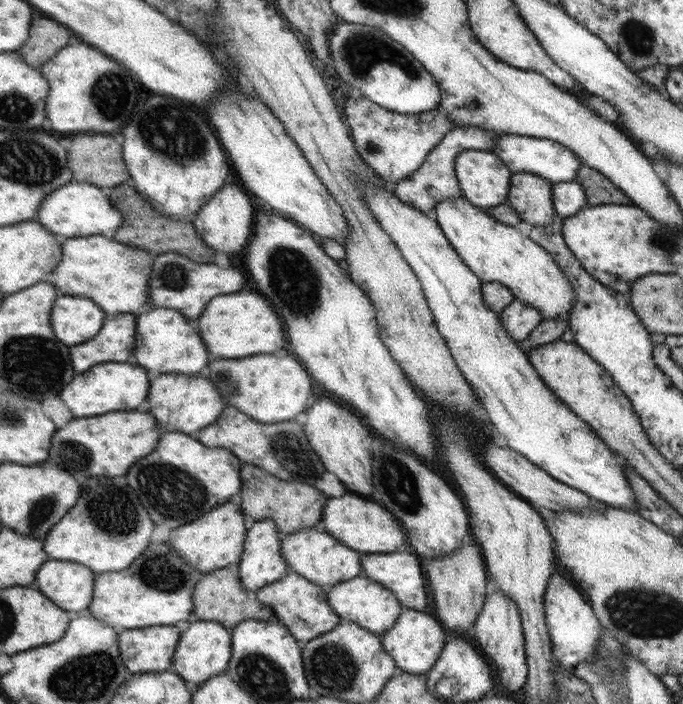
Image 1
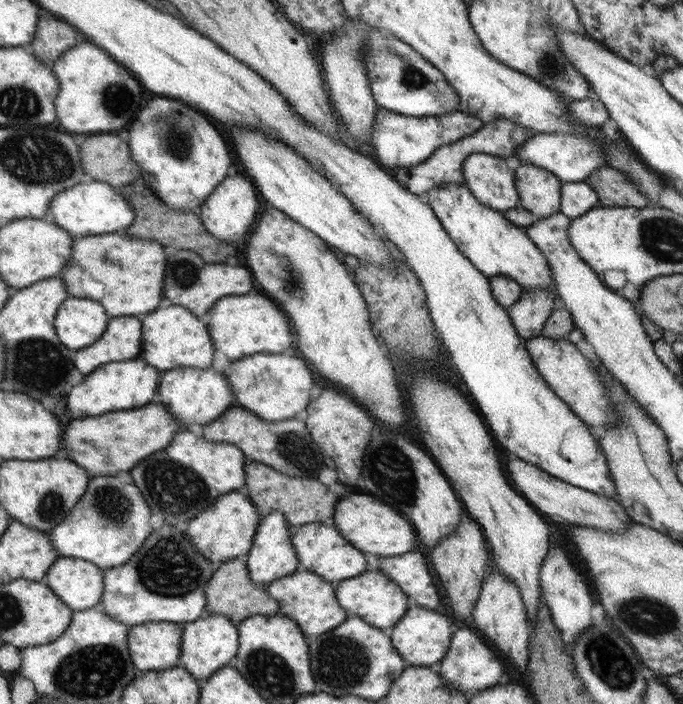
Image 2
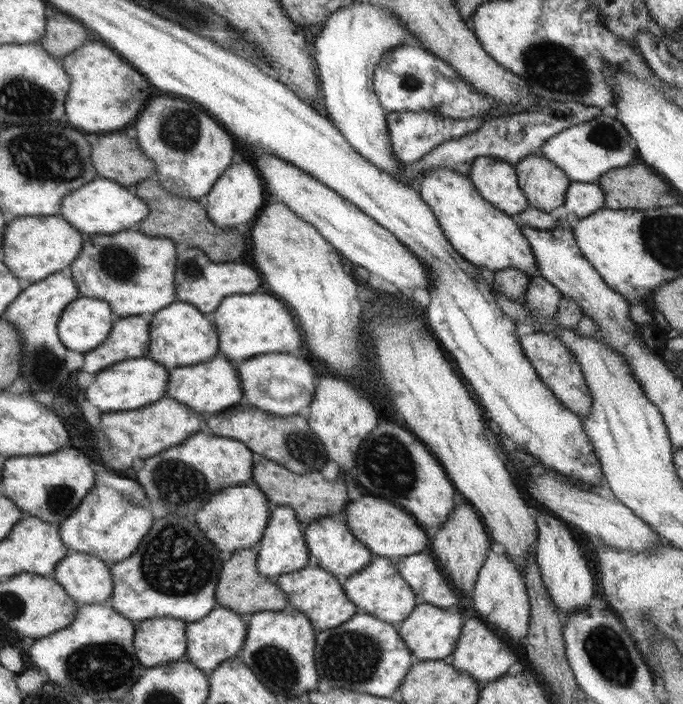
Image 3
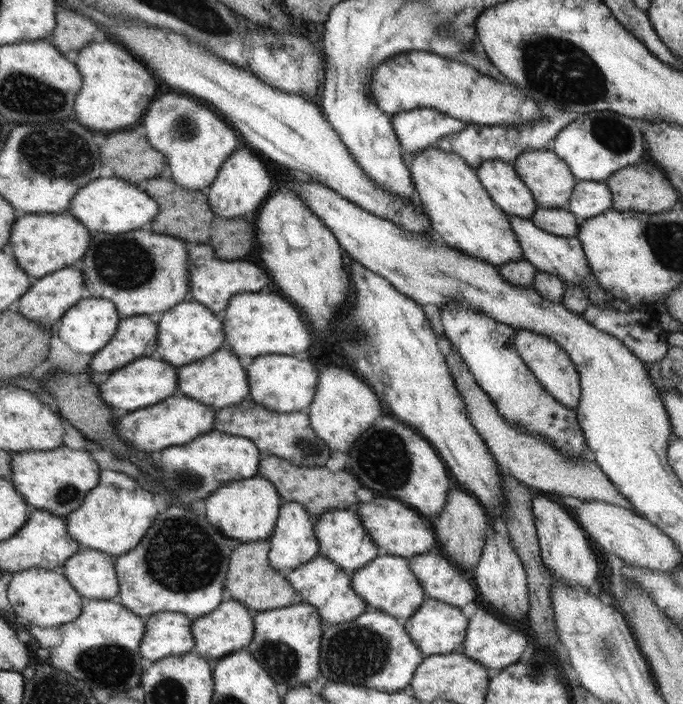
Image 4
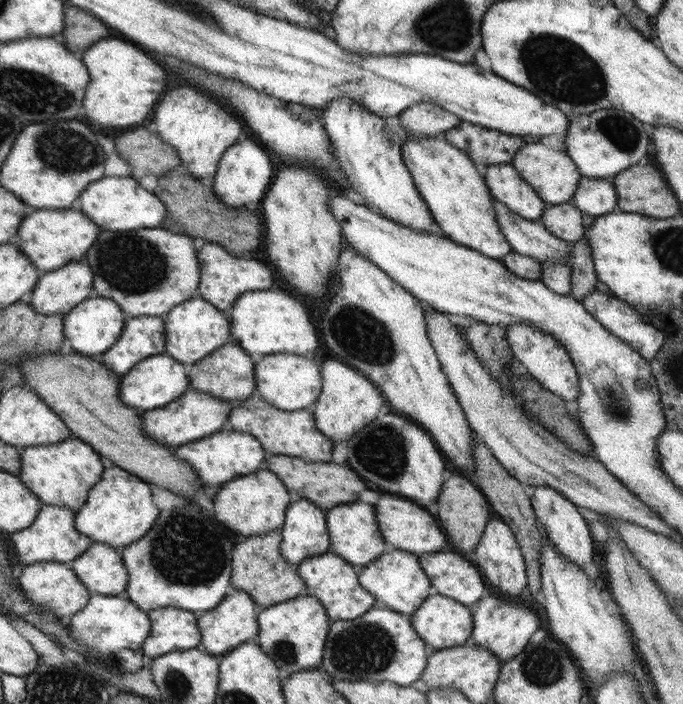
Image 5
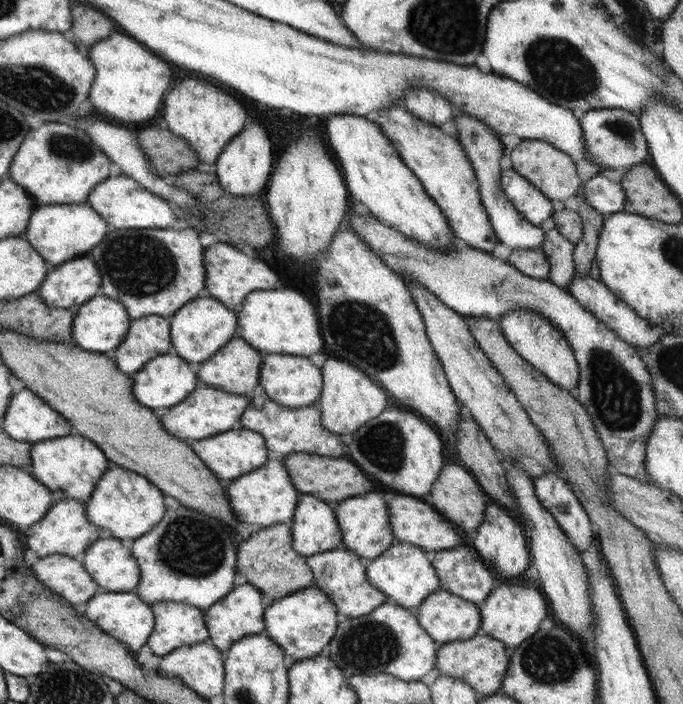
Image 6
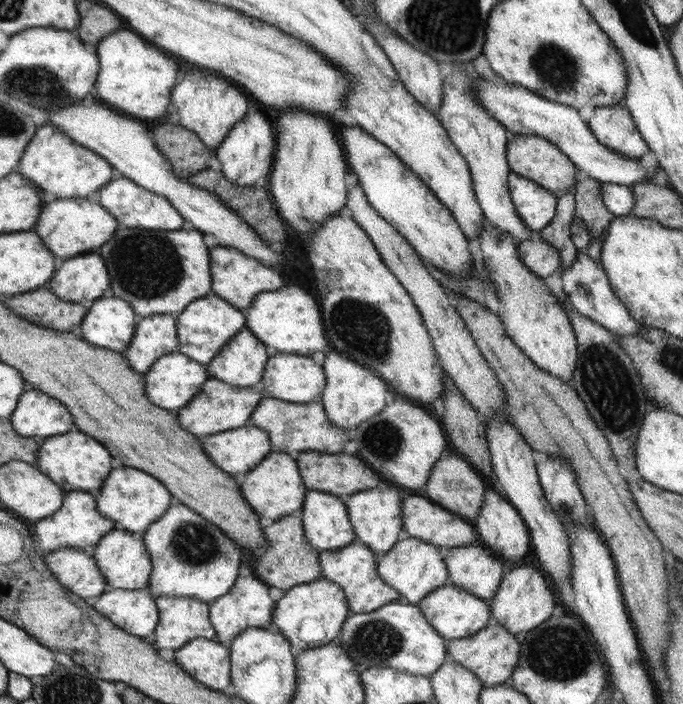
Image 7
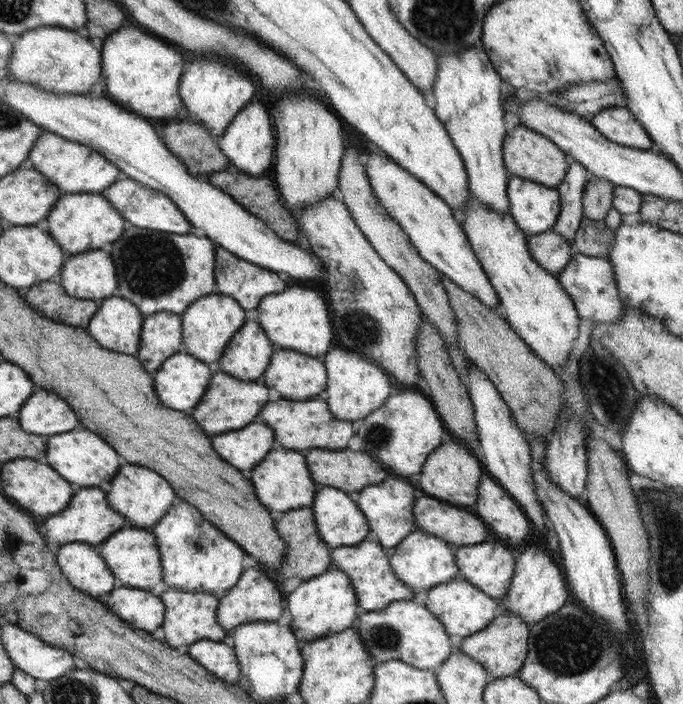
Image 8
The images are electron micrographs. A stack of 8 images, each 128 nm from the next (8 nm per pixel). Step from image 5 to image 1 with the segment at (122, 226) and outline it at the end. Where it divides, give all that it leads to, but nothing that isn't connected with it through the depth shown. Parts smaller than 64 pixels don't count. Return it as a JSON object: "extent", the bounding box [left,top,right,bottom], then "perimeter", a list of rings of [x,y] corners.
{"extent":[36,184,124,239],"perimeter":[[[66,184],[66,188],[58,188],[54,196],[46,197],[37,212],[36,220],[50,232],[66,239],[94,235],[113,237],[117,228],[123,226],[124,215],[106,194],[105,189],[94,184]]]}

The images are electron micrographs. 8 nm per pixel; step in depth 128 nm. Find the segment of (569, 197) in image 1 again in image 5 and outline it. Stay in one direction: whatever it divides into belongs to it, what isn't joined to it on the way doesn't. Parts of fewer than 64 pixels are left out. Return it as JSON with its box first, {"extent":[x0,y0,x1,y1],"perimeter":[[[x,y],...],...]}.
{"extent":[572,177,619,216],"perimeter":[[[582,177],[572,204],[584,214],[600,216],[617,210],[619,196],[612,179]]]}

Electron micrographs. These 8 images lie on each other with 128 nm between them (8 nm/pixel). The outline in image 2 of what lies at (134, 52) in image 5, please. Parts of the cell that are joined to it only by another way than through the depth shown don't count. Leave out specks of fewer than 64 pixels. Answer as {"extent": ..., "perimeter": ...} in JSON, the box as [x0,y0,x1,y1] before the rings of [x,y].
{"extent":[50,42,142,134],"perimeter":[[[82,42],[66,50],[50,67],[62,80],[62,96],[58,96],[58,128],[74,134],[100,134],[122,130],[140,110],[142,86],[104,49]]]}

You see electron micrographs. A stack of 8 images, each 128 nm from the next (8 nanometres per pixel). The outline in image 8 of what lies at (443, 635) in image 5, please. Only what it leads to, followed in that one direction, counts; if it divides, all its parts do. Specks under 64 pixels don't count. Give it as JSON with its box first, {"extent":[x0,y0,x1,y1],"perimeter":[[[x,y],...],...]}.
{"extent":[424,577,502,637],"perimeter":[[[461,577],[430,589],[424,604],[445,625],[445,631],[450,636],[467,637],[476,634],[488,627],[498,615],[502,614],[502,610],[498,608],[497,599],[474,587],[470,582],[464,581]]]}

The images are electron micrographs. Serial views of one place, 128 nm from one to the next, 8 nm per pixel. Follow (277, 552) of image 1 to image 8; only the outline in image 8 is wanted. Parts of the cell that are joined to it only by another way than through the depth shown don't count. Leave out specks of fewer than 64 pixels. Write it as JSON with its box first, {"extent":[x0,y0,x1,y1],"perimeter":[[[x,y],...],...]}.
{"extent":[310,487,371,550],"perimeter":[[[318,487],[316,498],[310,508],[314,510],[318,530],[320,530],[323,540],[332,550],[339,547],[355,546],[371,537],[369,518],[362,513],[355,496],[342,489]]]}

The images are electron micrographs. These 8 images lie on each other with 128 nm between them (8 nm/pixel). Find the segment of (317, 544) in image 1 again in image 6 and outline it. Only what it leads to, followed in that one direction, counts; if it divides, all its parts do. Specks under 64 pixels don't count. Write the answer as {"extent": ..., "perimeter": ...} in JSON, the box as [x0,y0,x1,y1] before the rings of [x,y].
{"extent":[335,492,397,561],"perimeter":[[[368,492],[364,496],[350,497],[335,505],[337,520],[344,534],[344,549],[356,553],[366,561],[377,559],[397,542],[391,522],[391,510],[386,506],[382,495]]]}

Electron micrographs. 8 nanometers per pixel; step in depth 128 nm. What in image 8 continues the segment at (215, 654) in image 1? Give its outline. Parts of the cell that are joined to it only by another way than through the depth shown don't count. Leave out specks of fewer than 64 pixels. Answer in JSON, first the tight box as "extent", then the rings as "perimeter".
{"extent":[217,570,282,631],"perimeter":[[[250,570],[238,580],[237,585],[220,599],[220,606],[217,611],[217,620],[225,627],[225,631],[236,629],[242,624],[256,621],[278,621],[282,608],[282,594],[278,592],[278,586],[262,572],[262,570]]]}

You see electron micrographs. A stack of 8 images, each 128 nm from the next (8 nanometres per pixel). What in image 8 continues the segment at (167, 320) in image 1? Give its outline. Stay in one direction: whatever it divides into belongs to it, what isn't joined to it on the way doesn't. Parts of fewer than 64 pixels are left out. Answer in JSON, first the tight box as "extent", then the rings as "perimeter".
{"extent":[181,292,248,365],"perimeter":[[[220,292],[193,301],[192,306],[181,315],[185,352],[206,364],[215,365],[224,356],[233,336],[244,326],[247,318],[248,312],[239,301]]]}

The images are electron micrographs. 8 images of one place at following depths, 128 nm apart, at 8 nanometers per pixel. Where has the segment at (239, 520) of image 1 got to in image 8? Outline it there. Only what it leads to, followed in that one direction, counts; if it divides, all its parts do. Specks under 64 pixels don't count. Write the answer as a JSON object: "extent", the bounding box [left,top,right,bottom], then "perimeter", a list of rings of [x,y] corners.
{"extent":[247,446,319,513],"perimeter":[[[281,446],[270,451],[261,464],[247,474],[249,479],[253,481],[253,487],[256,488],[261,503],[270,510],[270,513],[272,511],[286,513],[287,511],[310,507],[316,498],[319,487],[309,471],[304,452]]]}

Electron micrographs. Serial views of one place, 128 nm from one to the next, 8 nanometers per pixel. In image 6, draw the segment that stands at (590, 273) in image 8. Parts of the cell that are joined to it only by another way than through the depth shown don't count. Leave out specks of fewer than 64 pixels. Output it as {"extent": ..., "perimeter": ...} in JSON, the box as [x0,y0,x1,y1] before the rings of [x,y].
{"extent":[568,274,666,349],"perimeter":[[[589,274],[582,277],[575,275],[573,282],[570,283],[568,292],[577,297],[582,306],[588,309],[599,321],[609,325],[622,340],[629,342],[635,349],[641,349],[654,344],[666,333],[661,326],[650,324],[644,317],[638,316],[632,308],[629,308],[602,281],[590,277]]]}

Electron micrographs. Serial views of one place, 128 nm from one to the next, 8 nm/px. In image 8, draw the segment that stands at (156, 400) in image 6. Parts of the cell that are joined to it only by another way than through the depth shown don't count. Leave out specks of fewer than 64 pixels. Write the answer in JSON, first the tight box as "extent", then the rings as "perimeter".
{"extent":[152,352,214,412],"perimeter":[[[184,352],[170,356],[152,375],[162,403],[180,412],[190,412],[204,398],[214,371],[213,365]]]}

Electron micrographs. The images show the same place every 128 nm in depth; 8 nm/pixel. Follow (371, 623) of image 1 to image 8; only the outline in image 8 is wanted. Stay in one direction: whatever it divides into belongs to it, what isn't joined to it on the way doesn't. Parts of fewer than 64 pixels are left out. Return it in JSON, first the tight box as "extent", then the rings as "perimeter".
{"extent":[389,529,461,593],"perimeter":[[[417,529],[406,536],[405,541],[399,547],[391,550],[389,556],[398,581],[402,581],[402,584],[418,593],[423,590],[429,591],[433,587],[449,583],[459,577],[461,569],[458,567],[455,552],[456,548],[449,542],[439,540],[434,535]]]}

